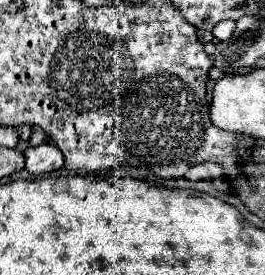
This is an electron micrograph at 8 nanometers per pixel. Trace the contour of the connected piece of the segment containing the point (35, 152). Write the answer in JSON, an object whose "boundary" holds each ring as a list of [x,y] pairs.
{"boundary":[[[44,142],[40,146],[26,148],[24,158],[26,158],[26,170],[28,170],[30,178],[44,176],[44,174],[60,170],[64,166],[64,156],[52,142]]]}

